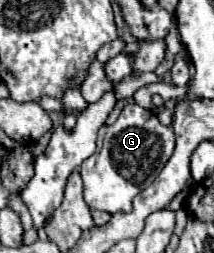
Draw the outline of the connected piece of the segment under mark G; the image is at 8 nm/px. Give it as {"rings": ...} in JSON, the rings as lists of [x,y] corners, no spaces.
{"rings":[[[128,103],[118,119],[112,125],[104,125],[98,133],[98,149],[90,163],[90,157],[80,165],[80,175],[84,181],[84,199],[90,209],[106,211],[106,213],[130,213],[132,199],[154,181],[154,177],[162,171],[166,161],[174,151],[174,133],[170,127],[164,127],[158,117],[136,103]]]}

